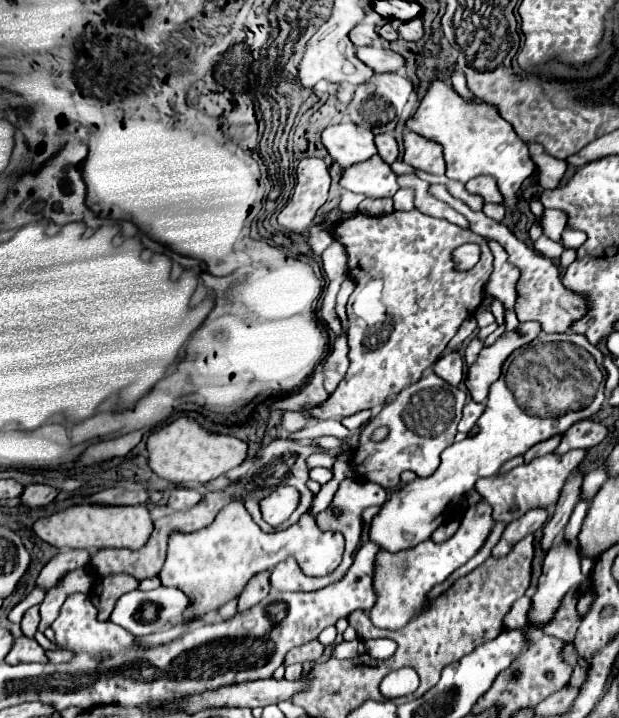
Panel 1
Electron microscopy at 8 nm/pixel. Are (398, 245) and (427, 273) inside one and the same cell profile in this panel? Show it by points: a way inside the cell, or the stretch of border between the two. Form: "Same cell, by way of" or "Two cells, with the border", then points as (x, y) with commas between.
Same cell, by way of (410, 258)

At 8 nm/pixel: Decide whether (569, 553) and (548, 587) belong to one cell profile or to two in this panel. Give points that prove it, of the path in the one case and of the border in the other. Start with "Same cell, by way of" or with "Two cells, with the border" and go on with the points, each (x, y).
Same cell, by way of (558, 558)

